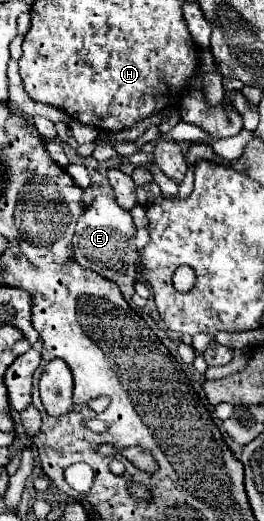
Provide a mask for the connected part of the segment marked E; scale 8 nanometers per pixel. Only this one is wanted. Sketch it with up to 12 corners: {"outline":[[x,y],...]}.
{"outline":[[96,196],[78,218],[74,258],[130,298],[138,276],[130,212]]}

